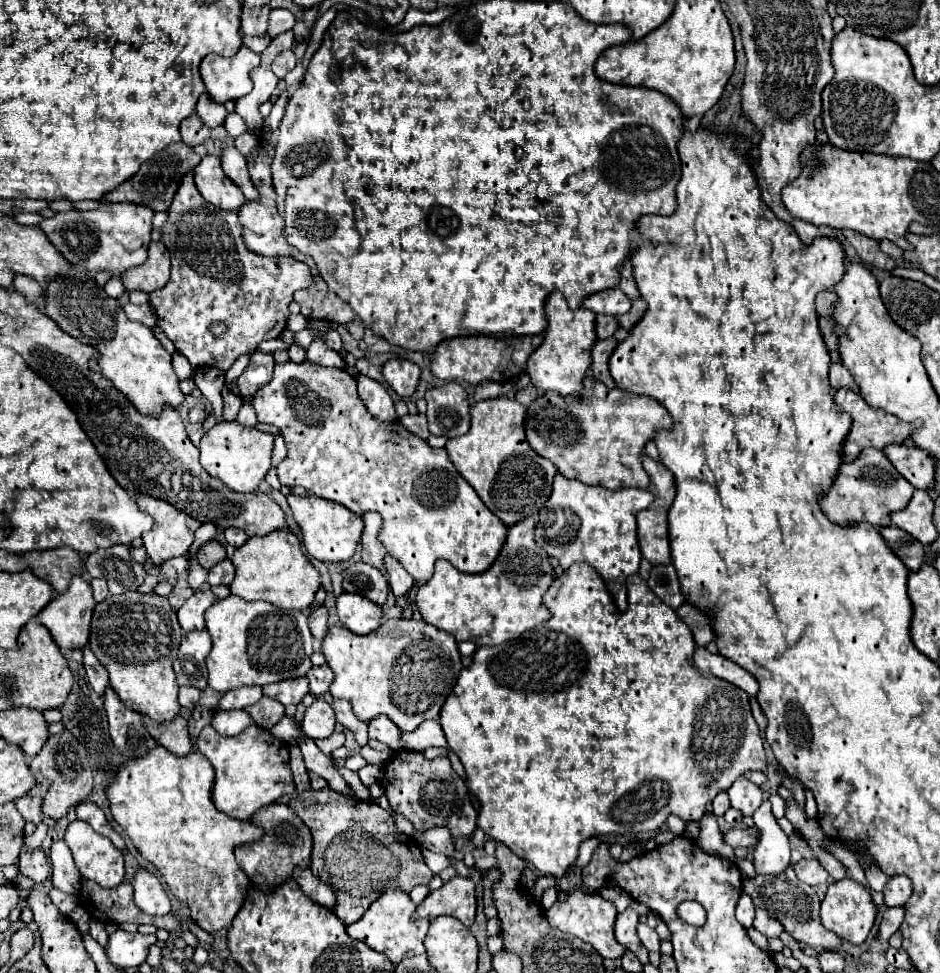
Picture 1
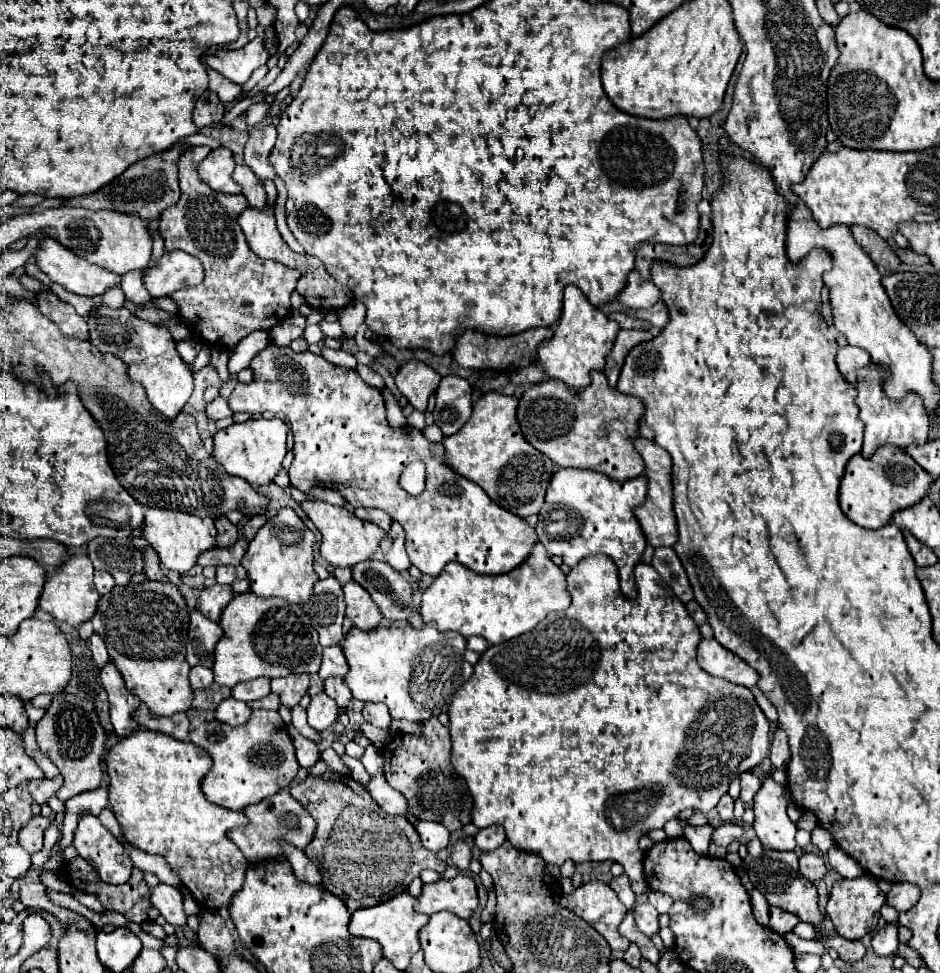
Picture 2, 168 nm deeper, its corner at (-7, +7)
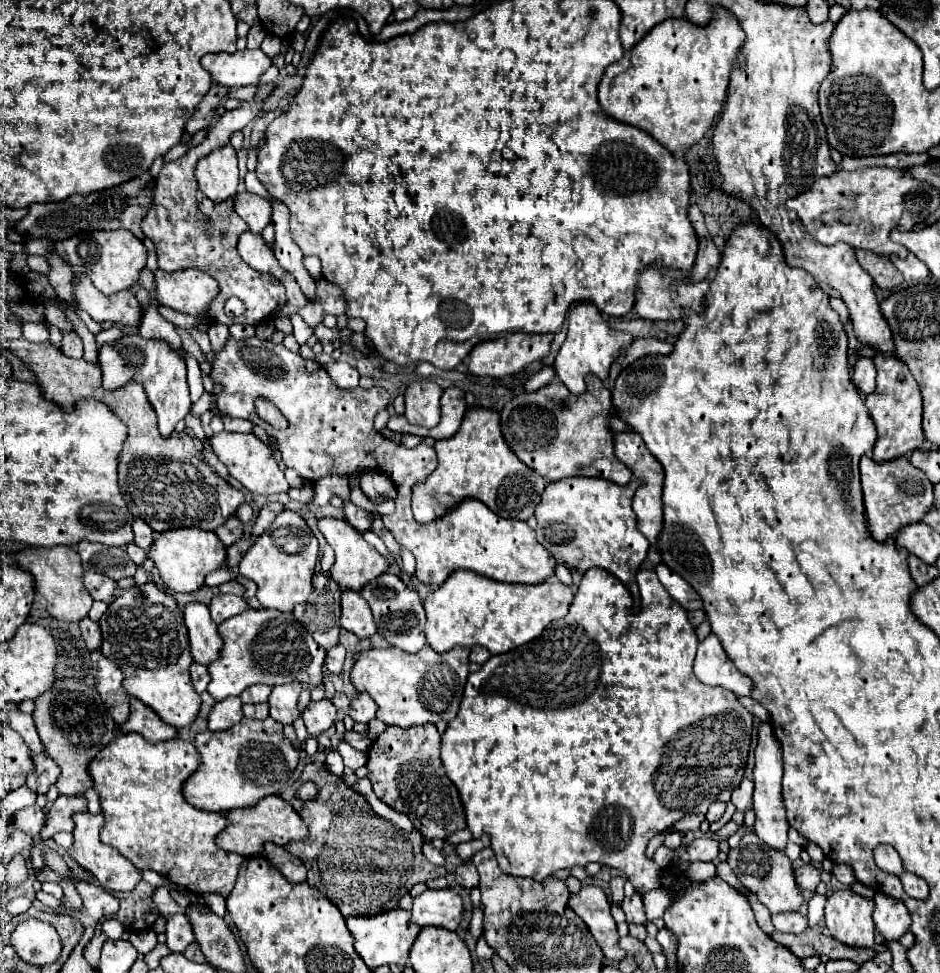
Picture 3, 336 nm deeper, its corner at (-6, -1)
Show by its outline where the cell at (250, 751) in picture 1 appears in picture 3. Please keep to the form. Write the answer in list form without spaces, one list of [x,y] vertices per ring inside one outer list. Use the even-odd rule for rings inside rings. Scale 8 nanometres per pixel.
[[[267,717],[263,721],[259,719],[241,719],[235,727],[227,731],[205,731],[195,737],[195,747],[201,753],[201,767],[199,771],[193,773],[183,785],[183,797],[187,803],[191,803],[197,809],[205,811],[215,811],[215,813],[225,813],[231,809],[241,809],[241,807],[253,807],[257,805],[265,795],[281,795],[281,791],[287,787],[289,779],[293,777],[297,763],[299,763],[299,753],[293,749],[289,739],[283,735],[283,725],[277,723],[273,717]]]

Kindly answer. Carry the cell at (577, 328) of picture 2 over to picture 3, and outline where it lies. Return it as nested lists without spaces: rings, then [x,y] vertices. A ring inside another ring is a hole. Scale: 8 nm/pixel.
[[[593,303],[571,305],[567,339],[563,341],[563,345],[555,357],[555,363],[553,363],[555,373],[569,391],[579,395],[585,391],[585,375],[595,373],[599,379],[607,379],[611,363],[617,359],[617,355],[621,351],[625,351],[629,347],[631,341],[633,341],[633,337],[629,333],[611,329]]]

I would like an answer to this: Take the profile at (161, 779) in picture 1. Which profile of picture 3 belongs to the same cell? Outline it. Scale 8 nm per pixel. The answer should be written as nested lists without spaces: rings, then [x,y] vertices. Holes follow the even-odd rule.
[[[127,733],[111,741],[89,765],[89,773],[95,781],[95,789],[101,799],[101,811],[105,817],[105,827],[101,829],[101,841],[115,847],[125,855],[137,869],[151,869],[179,887],[191,891],[193,895],[217,893],[229,897],[233,891],[239,865],[243,857],[237,853],[227,853],[215,845],[215,837],[227,829],[229,819],[225,815],[213,815],[209,811],[189,805],[183,797],[185,779],[193,775],[201,765],[201,757],[193,743],[183,739],[171,739],[165,743],[149,743],[137,733]]]

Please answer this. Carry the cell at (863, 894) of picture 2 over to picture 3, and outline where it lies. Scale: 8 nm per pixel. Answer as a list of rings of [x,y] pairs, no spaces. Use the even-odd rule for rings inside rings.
[[[851,889],[831,893],[825,903],[825,923],[827,923],[831,937],[835,937],[837,941],[849,947],[873,947],[873,937],[875,937],[875,923],[871,917],[873,909],[875,909],[873,899],[853,893]]]

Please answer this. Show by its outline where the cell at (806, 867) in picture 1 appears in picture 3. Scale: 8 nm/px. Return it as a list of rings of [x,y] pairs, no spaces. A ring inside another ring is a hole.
[[[809,863],[809,865],[803,865],[795,871],[795,877],[797,877],[797,885],[801,889],[809,889],[809,891],[815,891],[815,887],[819,885],[819,871]]]

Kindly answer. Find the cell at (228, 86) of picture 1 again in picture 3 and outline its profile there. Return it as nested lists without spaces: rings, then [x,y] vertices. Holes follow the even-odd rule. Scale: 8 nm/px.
[[[245,49],[235,53],[213,53],[201,59],[215,83],[225,87],[245,87],[257,83],[257,79],[271,67],[271,59],[261,49]]]

